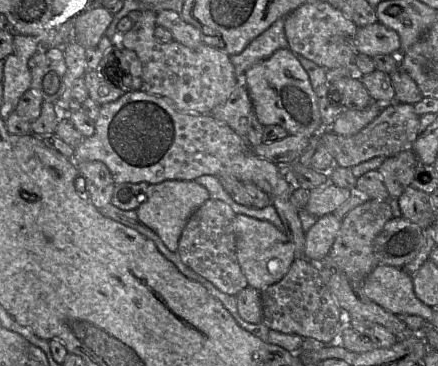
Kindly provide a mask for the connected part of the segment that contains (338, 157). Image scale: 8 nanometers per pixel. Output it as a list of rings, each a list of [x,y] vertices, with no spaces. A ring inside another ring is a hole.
[[[391,102],[385,105],[379,115],[361,131],[352,136],[343,136],[333,131],[323,130],[321,143],[328,149],[334,159],[334,165],[352,168],[374,157],[393,157],[400,152],[412,150],[418,138],[419,116],[412,104]]]

